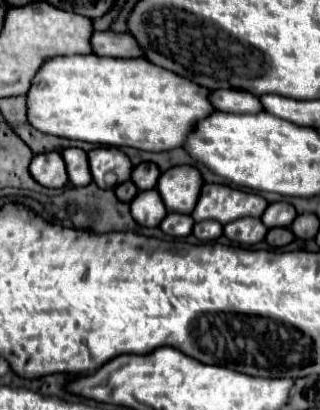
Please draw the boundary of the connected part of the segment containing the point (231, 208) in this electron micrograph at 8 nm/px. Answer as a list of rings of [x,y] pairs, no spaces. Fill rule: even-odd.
[[[204,184],[200,200],[192,212],[192,218],[196,222],[212,218],[218,220],[220,224],[228,224],[244,216],[260,218],[266,206],[268,202],[260,194],[234,190],[224,184]]]

